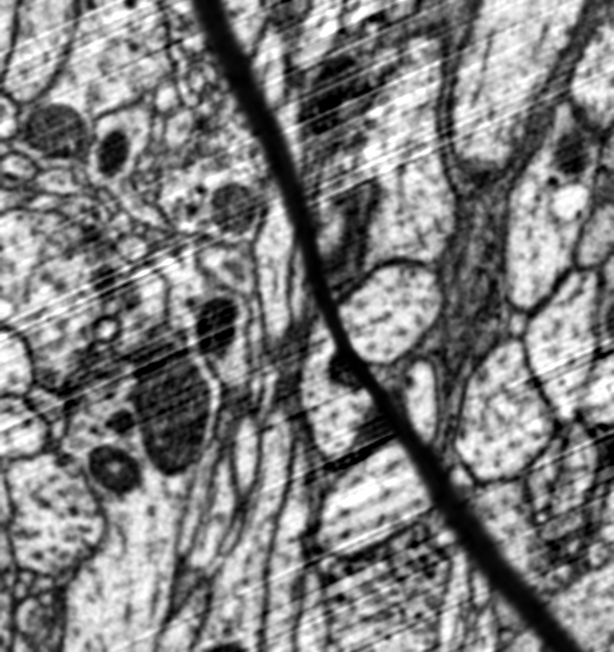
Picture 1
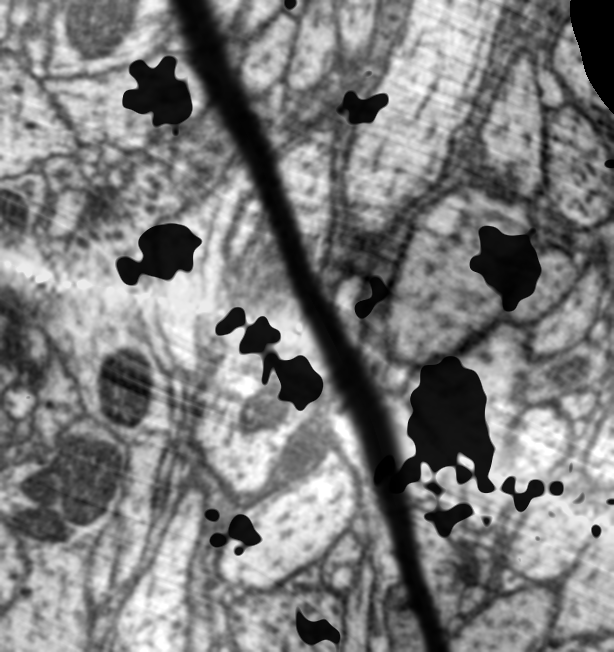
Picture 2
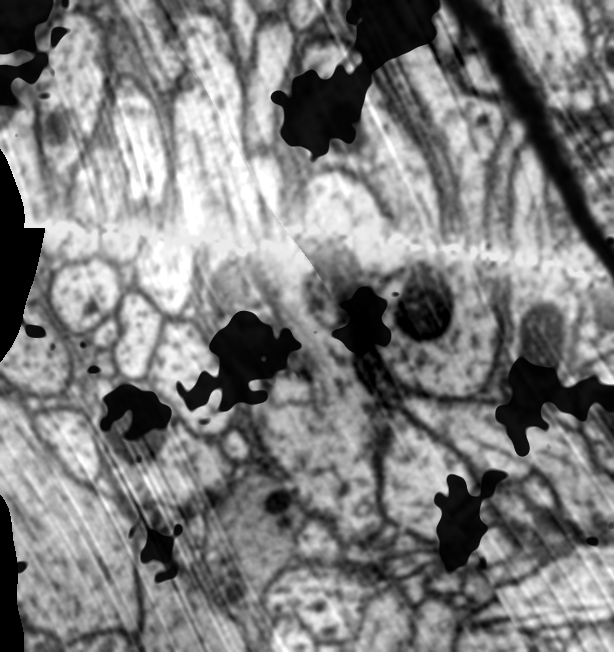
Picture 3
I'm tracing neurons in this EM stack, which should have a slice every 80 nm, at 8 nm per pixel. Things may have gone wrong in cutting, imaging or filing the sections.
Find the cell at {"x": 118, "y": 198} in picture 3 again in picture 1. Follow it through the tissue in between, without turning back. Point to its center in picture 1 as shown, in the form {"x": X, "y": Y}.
{"x": 601, "y": 231}

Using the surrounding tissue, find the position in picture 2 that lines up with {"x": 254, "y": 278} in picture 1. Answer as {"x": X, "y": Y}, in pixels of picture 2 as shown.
{"x": 155, "y": 338}

